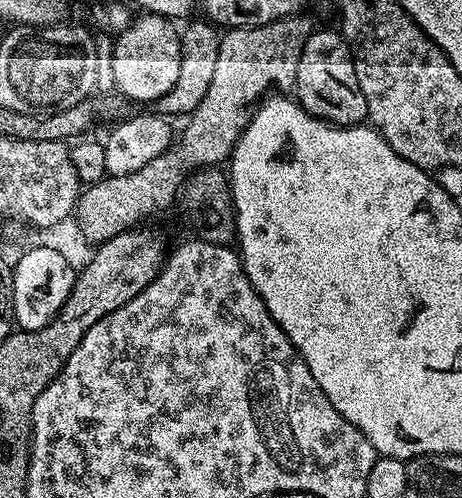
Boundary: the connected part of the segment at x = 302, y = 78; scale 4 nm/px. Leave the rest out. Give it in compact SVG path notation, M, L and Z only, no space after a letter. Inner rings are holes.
M316 29L308 36L298 61L294 95L300 106L314 117L325 119L337 127L354 127L367 120L366 97L362 97L362 89L356 80L352 50L339 30Z

